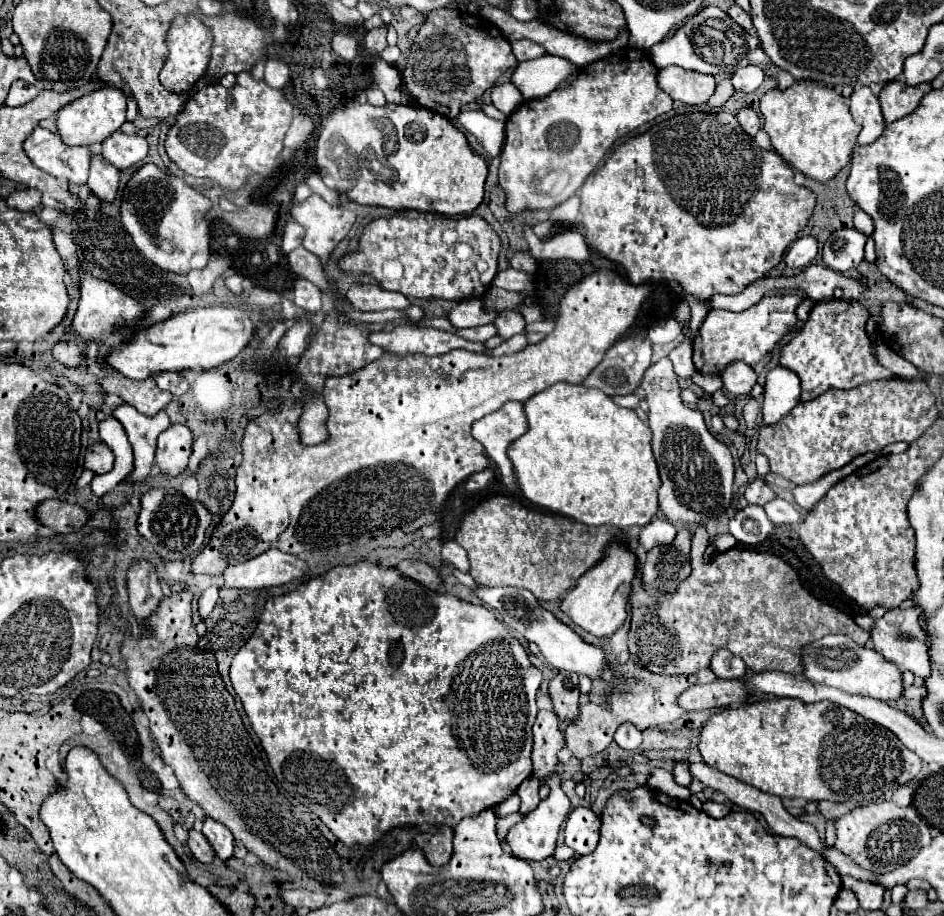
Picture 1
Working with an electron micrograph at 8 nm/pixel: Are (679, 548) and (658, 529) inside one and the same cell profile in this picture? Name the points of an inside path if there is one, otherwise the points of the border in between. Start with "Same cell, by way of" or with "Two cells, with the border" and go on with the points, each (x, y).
Two cells, with the border (641, 566), (645, 563), (649, 550), (655, 549), (655, 546), (670, 544), (675, 539), (678, 532), (677, 528)

